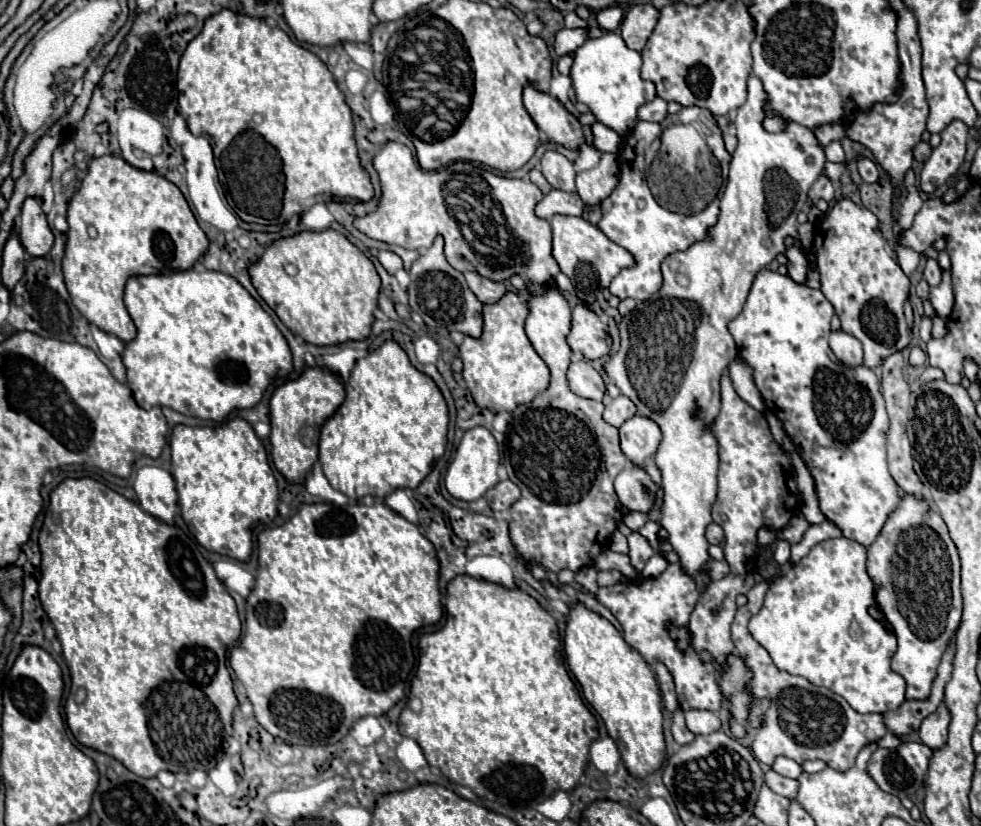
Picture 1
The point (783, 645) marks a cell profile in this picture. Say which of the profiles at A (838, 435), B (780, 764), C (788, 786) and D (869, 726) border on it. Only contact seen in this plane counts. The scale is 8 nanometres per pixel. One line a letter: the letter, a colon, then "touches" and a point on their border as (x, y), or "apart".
A: touches (855, 541)
B: apart
C: apart
D: touches (794, 674)

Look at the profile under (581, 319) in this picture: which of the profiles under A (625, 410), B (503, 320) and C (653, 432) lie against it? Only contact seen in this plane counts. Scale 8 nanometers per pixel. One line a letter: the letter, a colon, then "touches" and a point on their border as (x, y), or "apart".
A: apart
B: apart
C: apart

